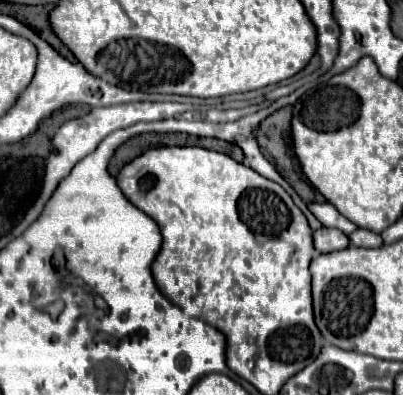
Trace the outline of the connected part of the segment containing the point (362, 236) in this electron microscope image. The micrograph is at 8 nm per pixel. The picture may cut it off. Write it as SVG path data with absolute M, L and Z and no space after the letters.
M357 229L355 233L349 235L351 245L359 245L359 247L379 247L383 245L383 239L379 233L367 231L367 229Z

